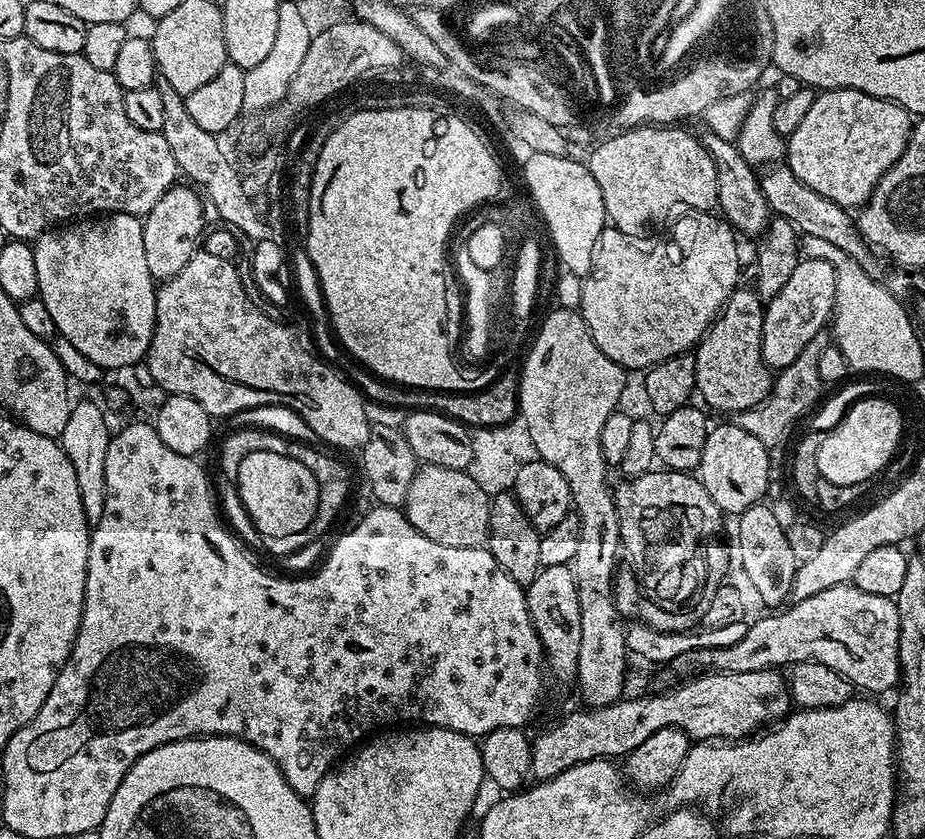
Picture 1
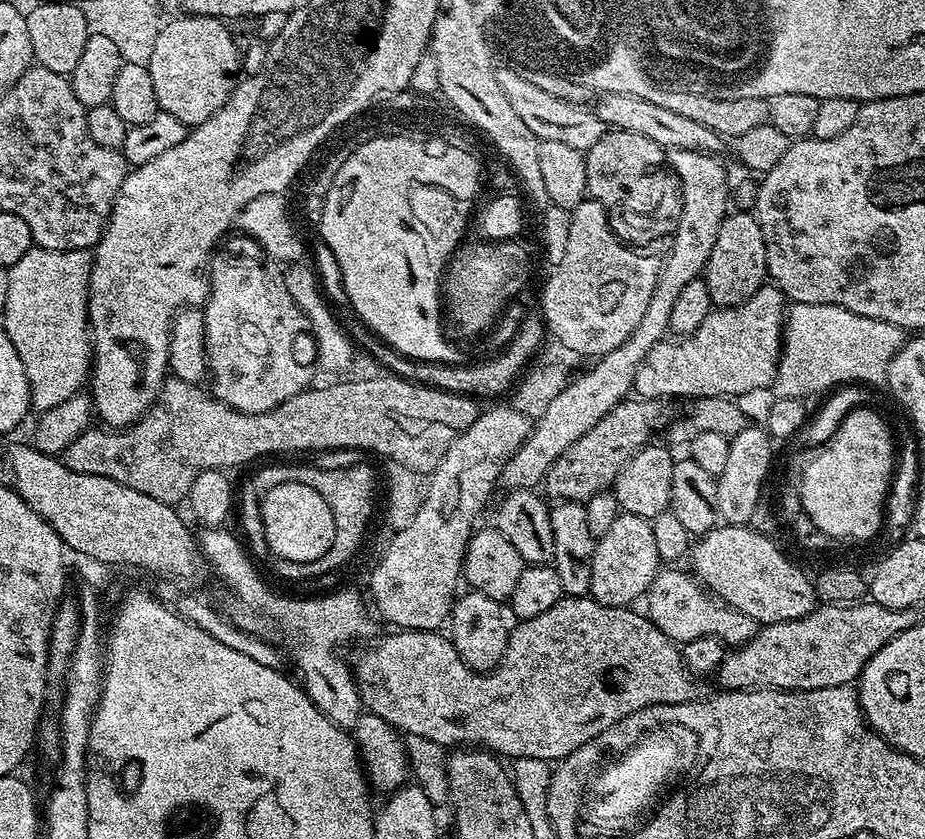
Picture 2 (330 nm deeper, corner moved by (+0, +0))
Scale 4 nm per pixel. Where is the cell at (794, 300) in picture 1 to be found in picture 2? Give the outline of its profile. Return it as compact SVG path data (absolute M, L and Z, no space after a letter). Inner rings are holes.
M766 282L741 304L716 308L694 334L656 344L638 370L635 395L650 400L668 398L664 396L741 398L759 388L771 389L780 365L785 323L786 297L775 284Z

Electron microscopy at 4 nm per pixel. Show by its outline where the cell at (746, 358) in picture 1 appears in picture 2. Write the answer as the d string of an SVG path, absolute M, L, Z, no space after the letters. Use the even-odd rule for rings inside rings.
M732 210L725 216L722 226L718 230L718 238L714 242L714 250L710 250L708 265L704 267L702 279L710 290L710 298L716 308L729 308L735 304L741 304L753 296L764 283L768 275L766 266L766 242L762 238L760 223L755 215L748 210Z

